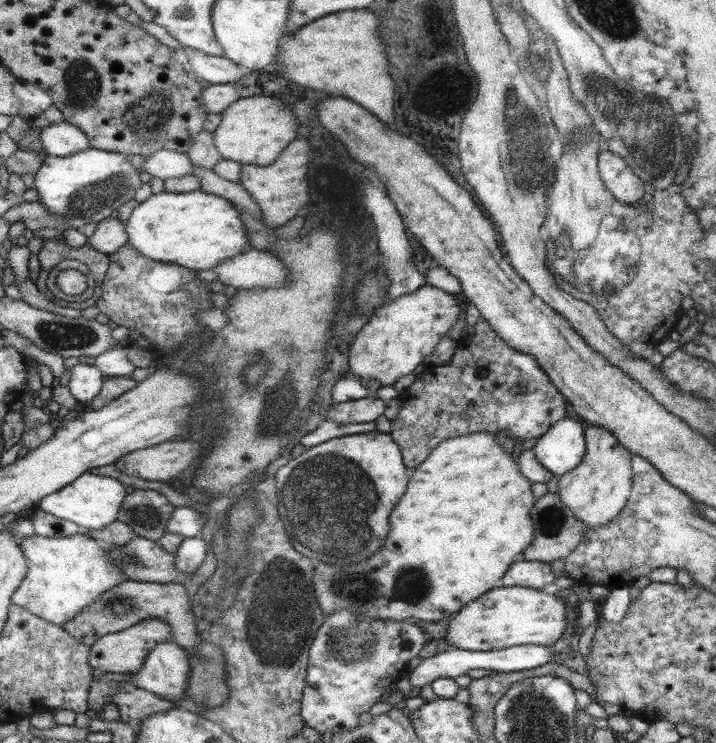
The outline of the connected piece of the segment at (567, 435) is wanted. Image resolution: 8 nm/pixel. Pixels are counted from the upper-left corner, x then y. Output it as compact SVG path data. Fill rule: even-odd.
M565 417L553 423L553 426L537 439L532 450L535 460L545 470L560 477L577 467L585 456L583 428L579 422Z

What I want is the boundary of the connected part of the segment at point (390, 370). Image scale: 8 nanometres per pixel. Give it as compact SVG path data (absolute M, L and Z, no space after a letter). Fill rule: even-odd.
M424 284L407 295L388 300L371 313L371 320L357 331L348 350L349 373L359 376L362 384L375 380L391 386L399 376L415 374L417 364L431 354L433 346L444 336L451 322L457 320L461 308L453 295Z

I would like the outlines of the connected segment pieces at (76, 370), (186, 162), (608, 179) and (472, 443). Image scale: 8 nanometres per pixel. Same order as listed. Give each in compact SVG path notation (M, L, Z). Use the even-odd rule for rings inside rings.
M78 363L70 368L70 373L67 388L75 400L88 404L100 394L104 381L99 369Z
M161 149L144 156L143 165L139 170L164 181L189 175L191 169L193 169L193 165L186 153Z
M611 149L601 151L597 165L600 179L617 202L635 206L643 203L643 183L619 154Z
M487 432L453 436L441 441L428 454L425 464L414 467L409 492L401 496L401 504L389 514L389 540L385 540L377 554L347 568L327 568L323 562L314 562L313 588L317 604L321 604L326 616L333 610L349 610L371 620L437 622L443 616L453 616L463 604L498 585L503 572L512 566L513 558L535 538L527 516L535 498L529 488L531 482L519 474L511 452L505 454L495 439L495 435Z

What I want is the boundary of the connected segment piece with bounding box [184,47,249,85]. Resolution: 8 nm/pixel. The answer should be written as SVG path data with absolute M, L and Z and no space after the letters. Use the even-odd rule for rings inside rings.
M184 47L184 53L192 70L201 80L214 84L235 84L249 71L231 62L225 56L211 56L199 50Z

